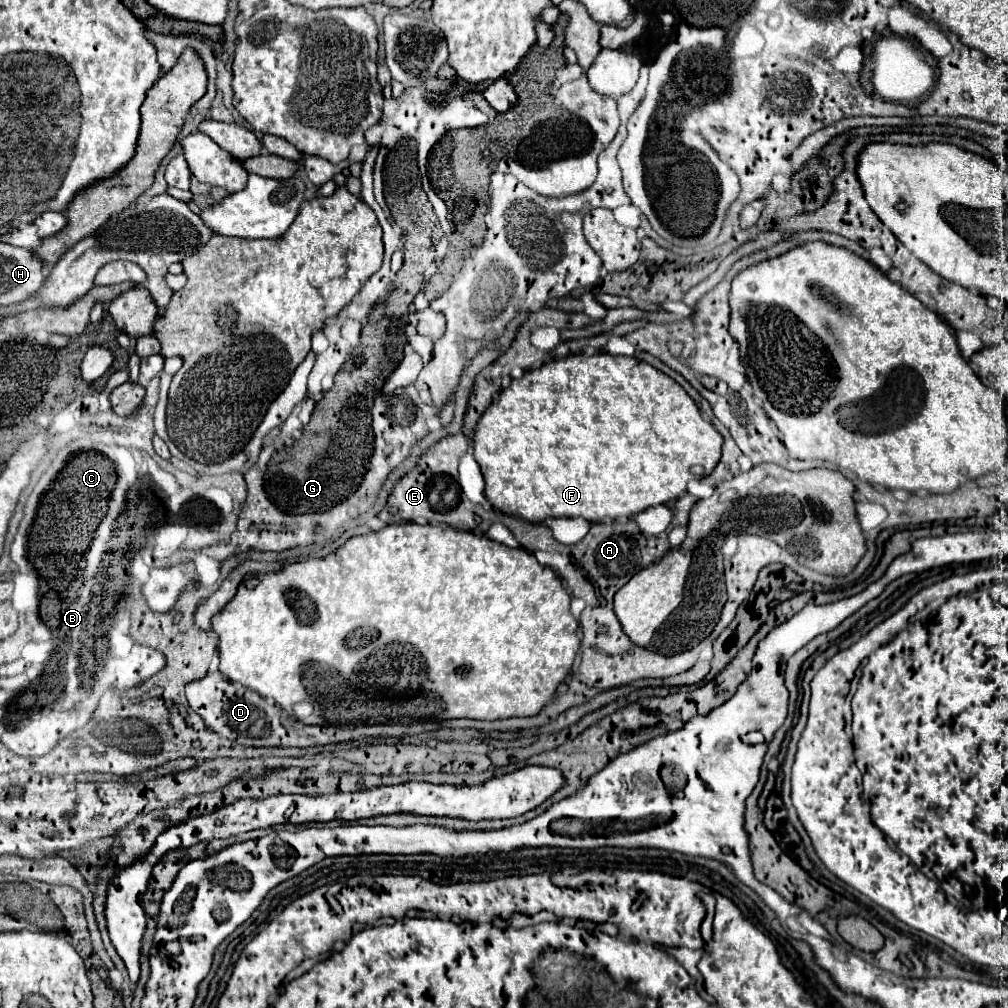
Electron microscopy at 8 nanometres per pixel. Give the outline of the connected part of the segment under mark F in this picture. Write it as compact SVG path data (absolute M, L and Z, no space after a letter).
M578 353L568 355L560 361L550 361L542 365L540 369L526 371L520 379L512 379L508 387L500 391L500 399L492 403L486 413L480 417L476 433L474 433L474 457L480 465L484 483L486 483L486 499L488 503L506 513L506 515L518 515L530 523L542 523L546 517L582 517L586 521L600 521L604 517L618 519L618 517L634 517L636 513L656 507L662 503L668 503L672 499L678 499L686 493L686 485L690 479L700 479L702 475L696 475L694 469L702 467L704 477L712 473L712 469L720 461L720 449L722 449L722 435L714 429L712 423L708 423L694 399L666 373L654 369L652 365L638 361L636 357L624 357L624 355L610 355L610 353Z

